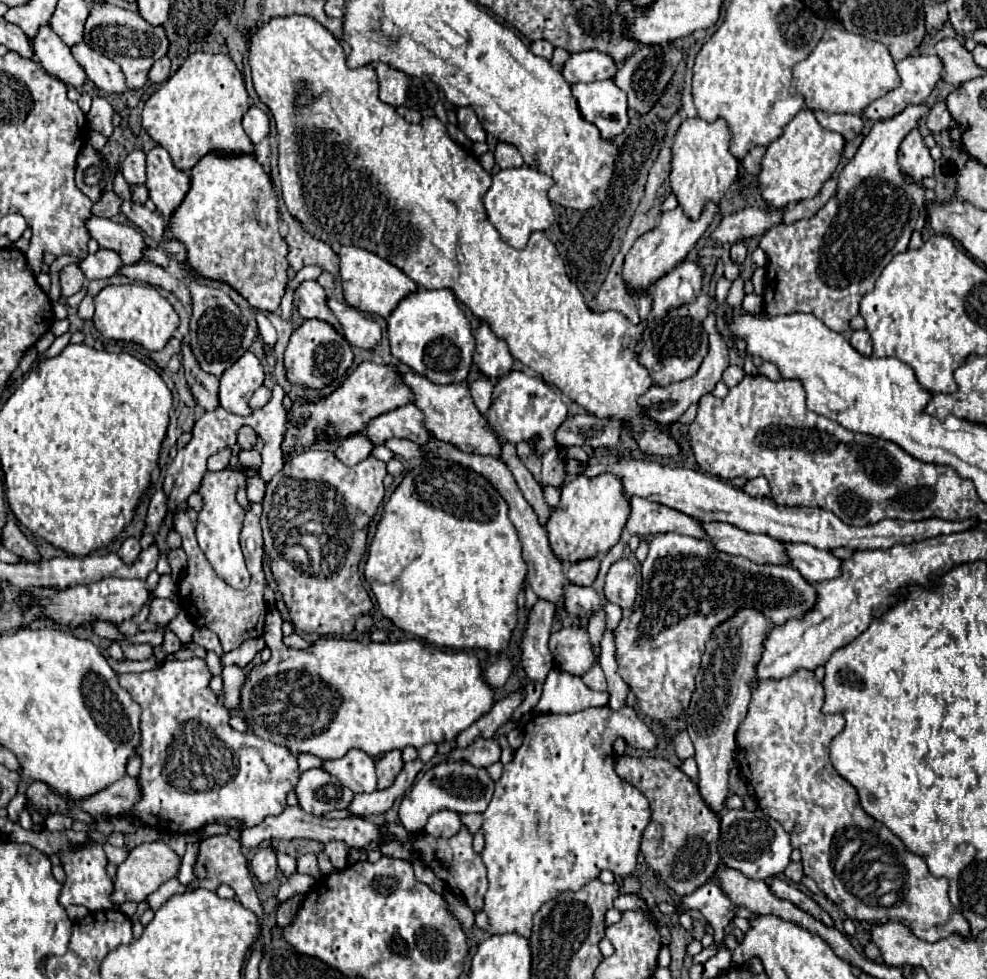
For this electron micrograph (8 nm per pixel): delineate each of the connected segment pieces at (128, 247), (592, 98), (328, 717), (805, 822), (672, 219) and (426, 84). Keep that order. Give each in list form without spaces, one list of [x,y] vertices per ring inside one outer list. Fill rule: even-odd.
[[[91,216],[87,222],[89,234],[99,242],[101,248],[109,248],[119,252],[125,266],[137,264],[143,258],[143,252],[147,248],[143,234],[127,224],[117,224],[107,218],[95,218]]]
[[[613,80],[577,82],[571,86],[571,92],[581,116],[597,126],[601,138],[613,140],[629,126],[627,96],[613,84]]]
[[[271,620],[268,621],[269,628],[265,628],[265,642],[267,642],[267,648],[271,650],[271,660],[267,664],[261,664],[261,666],[255,666],[251,672],[249,672],[249,678],[241,690],[241,710],[243,710],[243,718],[247,720],[249,728],[265,738],[265,740],[271,740],[279,746],[285,746],[289,748],[293,754],[301,754],[301,752],[307,752],[307,754],[313,754],[313,756],[319,756],[321,760],[331,760],[331,758],[341,758],[345,756],[351,748],[359,748],[363,750],[365,754],[369,754],[371,758],[379,758],[391,750],[403,750],[407,746],[413,746],[413,748],[421,748],[425,744],[441,744],[441,742],[451,742],[457,738],[459,732],[463,732],[465,728],[469,728],[471,724],[475,724],[481,716],[485,716],[493,702],[495,702],[495,692],[493,688],[485,682],[483,678],[483,670],[479,666],[479,658],[471,652],[463,652],[463,650],[443,650],[443,648],[433,648],[433,646],[427,646],[425,642],[421,640],[405,640],[405,642],[385,642],[385,644],[377,644],[377,642],[357,642],[357,640],[329,640],[329,638],[323,638],[323,640],[317,640],[313,642],[307,650],[293,650],[293,648],[287,648],[283,644],[283,634],[281,634],[281,624],[279,621],[275,623]]]
[[[797,670],[783,680],[763,680],[753,690],[747,716],[737,730],[739,770],[753,786],[759,808],[777,820],[791,835],[791,844],[803,856],[803,872],[811,876],[817,888],[833,900],[851,920],[869,924],[917,922],[923,918],[923,930],[911,930],[917,938],[937,942],[949,934],[969,934],[967,920],[947,898],[949,882],[929,874],[923,858],[907,852],[903,842],[881,822],[873,820],[859,804],[855,788],[841,778],[829,760],[829,742],[843,730],[841,714],[823,714],[823,686],[809,670]]]
[[[709,200],[703,206],[703,214],[697,220],[691,220],[685,216],[685,212],[681,210],[681,206],[677,206],[675,210],[663,212],[661,214],[661,222],[657,222],[657,226],[643,234],[633,248],[629,250],[629,254],[625,256],[625,266],[623,266],[623,278],[627,280],[629,288],[633,288],[635,292],[647,290],[657,278],[661,278],[663,274],[667,274],[671,268],[675,268],[681,260],[685,260],[685,256],[689,254],[689,250],[697,244],[697,240],[701,238],[701,234],[709,228],[709,224],[713,222],[713,218],[719,214],[719,206]]]
[[[381,62],[373,64],[379,78],[379,98],[381,102],[397,108],[407,106],[417,112],[433,110],[439,90],[431,80],[411,78],[399,70],[393,70]]]

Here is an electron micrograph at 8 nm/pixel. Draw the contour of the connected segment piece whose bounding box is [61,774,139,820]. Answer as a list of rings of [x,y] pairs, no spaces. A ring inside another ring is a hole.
[[[125,774],[121,780],[115,782],[115,786],[99,790],[93,796],[81,800],[73,800],[69,796],[61,796],[61,798],[65,798],[71,808],[79,808],[91,814],[95,820],[101,820],[101,818],[129,812],[129,808],[139,800],[139,786],[137,786],[137,778]]]

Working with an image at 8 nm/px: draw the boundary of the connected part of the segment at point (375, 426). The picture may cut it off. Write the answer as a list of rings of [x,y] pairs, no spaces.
[[[413,404],[379,414],[377,418],[369,420],[361,434],[365,434],[375,446],[385,444],[389,438],[405,438],[423,446],[429,442],[429,438],[433,438],[433,434],[421,426],[421,410],[417,410]]]

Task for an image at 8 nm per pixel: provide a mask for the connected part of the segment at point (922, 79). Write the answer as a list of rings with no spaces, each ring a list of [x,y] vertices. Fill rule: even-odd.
[[[935,54],[907,56],[897,62],[897,72],[901,78],[901,86],[871,102],[861,112],[861,118],[869,118],[873,122],[887,120],[897,116],[907,106],[923,104],[941,78],[941,60]]]

